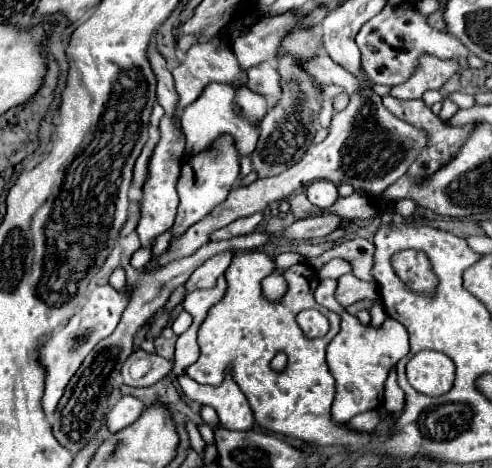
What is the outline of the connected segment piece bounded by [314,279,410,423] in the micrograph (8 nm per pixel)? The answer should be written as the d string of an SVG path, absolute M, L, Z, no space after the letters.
M322 279L314 291L314 299L320 305L328 307L330 311L338 313L338 317L340 317L340 331L328 343L326 359L328 359L330 373L336 379L336 397L334 397L330 415L332 415L332 421L346 423L354 415L382 405L384 381L388 377L388 371L402 357L408 355L410 345L408 345L408 333L404 331L402 323L386 317L386 321L380 329L374 329L370 325L364 327L356 317L352 317L344 307L338 305L338 301L334 299L334 291L336 291L336 283L324 283L324 279Z

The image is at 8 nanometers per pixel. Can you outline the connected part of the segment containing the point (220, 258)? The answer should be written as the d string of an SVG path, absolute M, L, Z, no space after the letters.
M222 251L220 255L214 255L212 259L204 261L192 275L190 279L184 283L186 285L186 291L190 293L192 289L206 289L206 287L214 287L216 279L220 275L224 275L226 267L230 265L234 257L234 251Z

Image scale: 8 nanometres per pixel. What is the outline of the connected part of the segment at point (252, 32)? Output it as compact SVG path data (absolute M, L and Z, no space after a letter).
M282 13L282 15L266 17L258 21L244 35L236 37L236 41L232 43L232 51L238 59L240 69L246 71L254 65L274 59L278 53L280 41L292 29L292 23L294 23L294 15Z

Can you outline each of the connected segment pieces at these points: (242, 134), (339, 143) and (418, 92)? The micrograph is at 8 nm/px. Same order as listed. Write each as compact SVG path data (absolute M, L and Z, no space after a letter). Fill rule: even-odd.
M210 83L204 89L202 97L196 99L180 117L182 131L186 133L186 155L196 155L200 151L206 151L220 135L230 135L240 157L248 157L256 147L258 133L260 133L258 123L266 115L266 111L268 111L266 99L258 93L252 93L246 87L234 89L232 85L224 85L224 83ZM234 105L238 105L240 109L238 113L234 111Z
M362 89L350 97L350 103L344 111L340 111L332 117L330 133L322 143L310 145L308 151L304 153L304 157L294 167L284 171L282 175L258 179L244 187L234 187L230 191L228 199L224 203L220 203L204 221L192 225L180 239L172 241L170 249L166 249L162 253L162 257L158 259L158 267L170 263L172 259L192 255L198 247L202 247L204 243L210 241L210 235L216 229L222 229L224 225L232 223L234 219L248 217L256 211L264 211L274 201L278 203L282 199L288 199L294 191L304 189L306 185L320 181L320 179L332 181L336 185L350 183L350 185L354 185L354 189L362 189L362 191L370 193L374 199L382 201L382 193L388 189L388 185L392 185L396 179L400 179L408 171L408 165L416 159L416 155L422 151L424 145L426 145L424 131L394 117L382 105L382 99L374 91Z
M424 55L420 59L420 67L418 71L410 77L410 81L396 85L390 89L390 97L396 99L420 99L424 91L428 89L440 89L456 71L458 71L458 63L454 61L442 61L442 59L434 59L432 55Z

